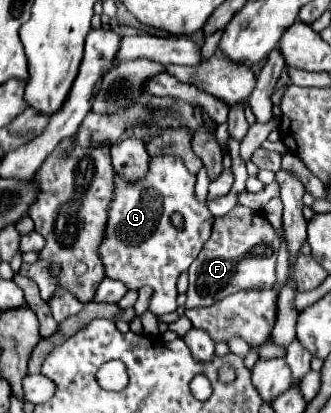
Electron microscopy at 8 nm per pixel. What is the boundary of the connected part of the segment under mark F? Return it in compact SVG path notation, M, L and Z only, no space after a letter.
M236 204L226 216L214 218L212 236L202 248L202 254L192 262L190 288L186 310L206 306L206 302L218 302L238 290L272 290L276 288L276 258L280 250L280 236L268 222L264 212L256 212L248 206Z

